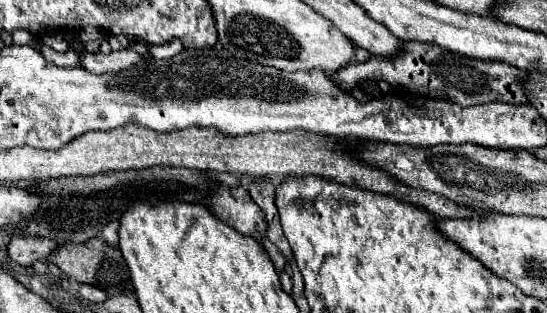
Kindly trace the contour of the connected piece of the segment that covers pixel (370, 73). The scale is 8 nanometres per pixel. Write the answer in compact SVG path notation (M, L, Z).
M401 42L401 54L397 58L377 58L371 56L367 62L349 64L339 70L337 82L341 88L351 90L361 80L387 80L407 92L419 92L423 96L445 98L457 102L459 106L487 104L487 102L507 102L507 104L527 104L529 98L523 90L527 74L515 66L505 66L505 62L485 62L453 54L451 50L441 50L441 46L423 42Z

